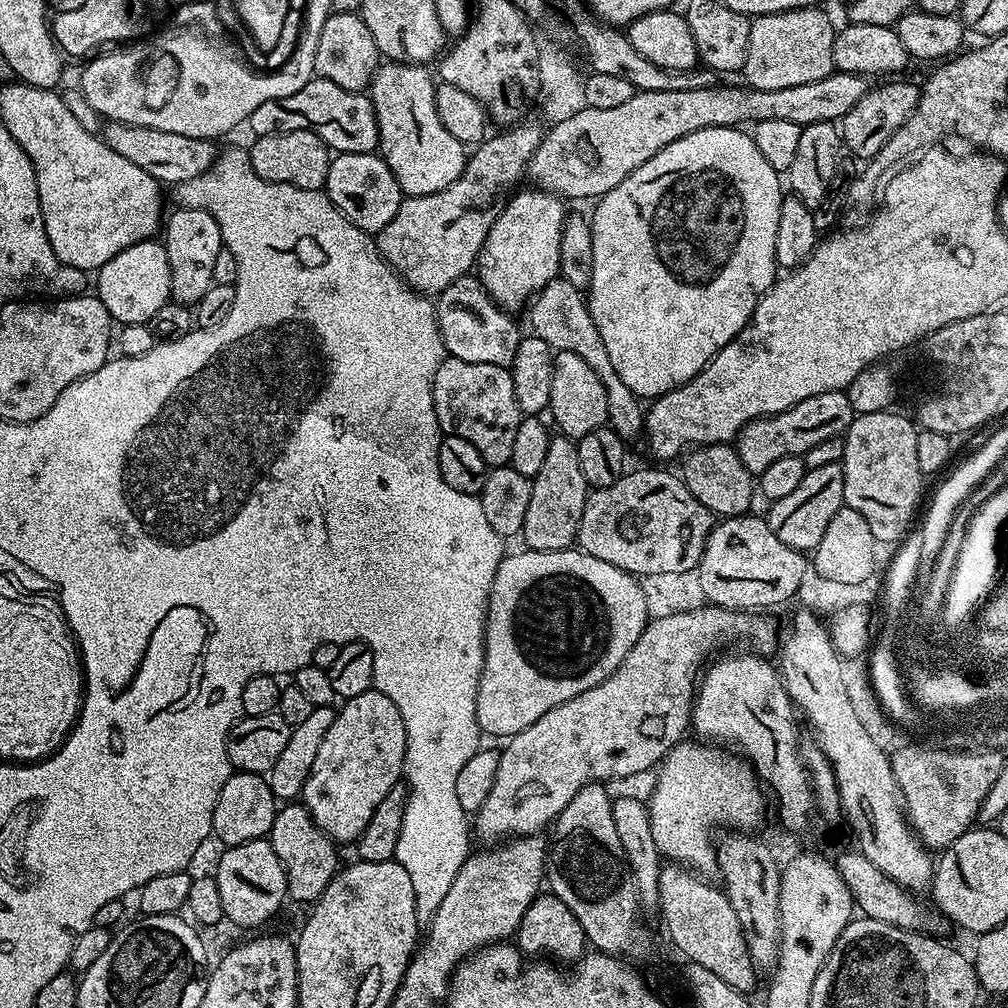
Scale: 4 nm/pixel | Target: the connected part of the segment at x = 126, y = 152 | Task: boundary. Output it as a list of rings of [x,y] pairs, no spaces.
[[[109,123],[103,129],[102,139],[108,143],[110,150],[114,150],[114,154],[122,154],[122,158],[134,162],[134,166],[146,170],[146,174],[150,174],[150,178],[154,178],[161,186],[175,186],[182,182],[190,182],[190,178],[198,178],[198,174],[206,174],[206,170],[210,170],[218,155],[218,148],[215,148],[217,145],[211,140],[186,138],[186,134],[170,134],[170,130],[158,130],[137,124]]]

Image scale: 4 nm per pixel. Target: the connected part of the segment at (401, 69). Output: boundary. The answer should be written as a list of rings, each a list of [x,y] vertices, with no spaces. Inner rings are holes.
[[[388,62],[377,67],[370,85],[372,105],[380,131],[378,155],[386,162],[386,166],[390,166],[404,196],[425,196],[446,190],[446,186],[450,186],[450,182],[454,182],[462,174],[466,159],[466,145],[458,142],[458,138],[454,138],[454,134],[450,134],[450,130],[442,126],[442,118],[438,118],[438,110],[434,106],[437,81],[434,76],[432,80],[428,70],[419,64]]]

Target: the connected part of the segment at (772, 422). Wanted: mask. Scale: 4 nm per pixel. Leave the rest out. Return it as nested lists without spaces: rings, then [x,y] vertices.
[[[847,391],[818,394],[814,398],[806,398],[806,402],[798,402],[777,416],[751,420],[736,437],[734,447],[742,458],[742,466],[746,466],[748,472],[759,474],[766,470],[766,466],[778,462],[778,458],[803,456],[806,450],[826,442],[832,436],[843,437],[853,415]]]

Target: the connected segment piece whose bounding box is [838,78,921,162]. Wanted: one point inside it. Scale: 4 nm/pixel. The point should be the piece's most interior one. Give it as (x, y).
(867, 127)

